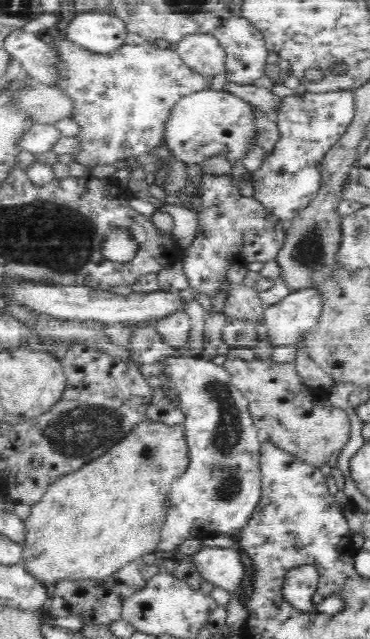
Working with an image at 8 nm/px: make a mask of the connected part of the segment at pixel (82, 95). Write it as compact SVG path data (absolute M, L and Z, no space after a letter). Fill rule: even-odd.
M60 36L55 39L55 44L69 67L65 69L68 80L61 83L61 89L75 100L77 112L74 113L74 120L81 129L78 138L82 141L82 152L75 155L74 159L85 166L111 165L129 157L155 157L155 149L166 142L166 125L179 100L211 89L213 76L191 69L177 51L161 44L150 41L140 45L125 44L118 52L106 56L87 52L67 39L60 39ZM123 141L128 141L131 147L123 148Z

